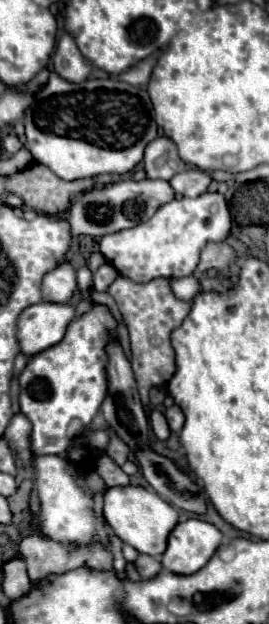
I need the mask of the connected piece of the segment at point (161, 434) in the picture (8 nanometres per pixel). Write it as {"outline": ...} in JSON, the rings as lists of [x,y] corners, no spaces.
{"outline":[[[153,411],[153,413],[151,413],[151,427],[153,427],[155,435],[157,435],[161,441],[167,441],[167,439],[169,439],[169,433],[171,433],[171,431],[169,431],[169,425],[167,425],[163,413],[159,413],[159,411]]]}

